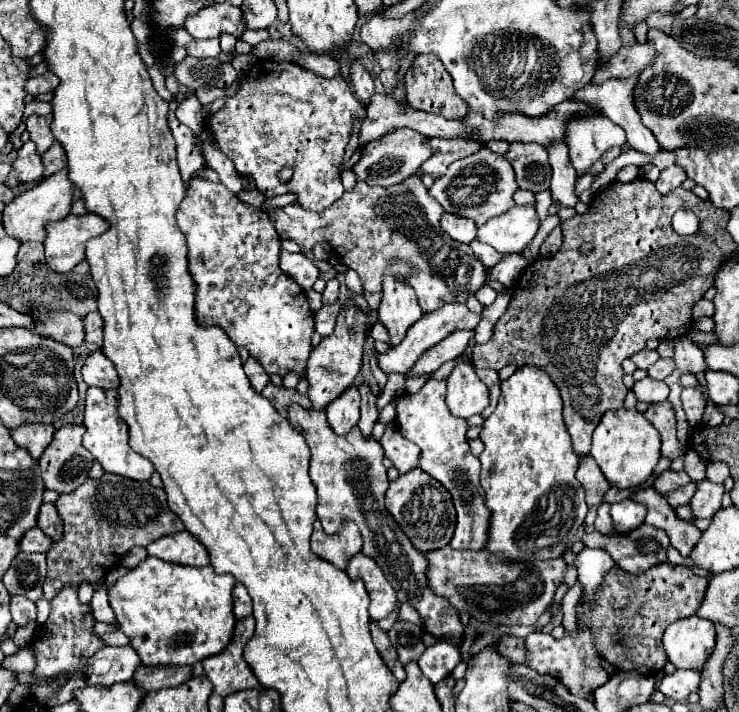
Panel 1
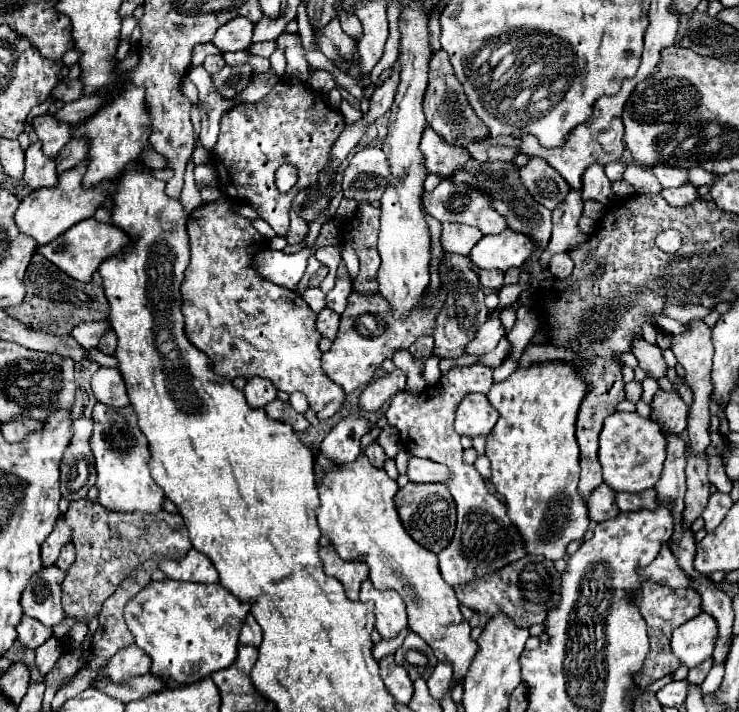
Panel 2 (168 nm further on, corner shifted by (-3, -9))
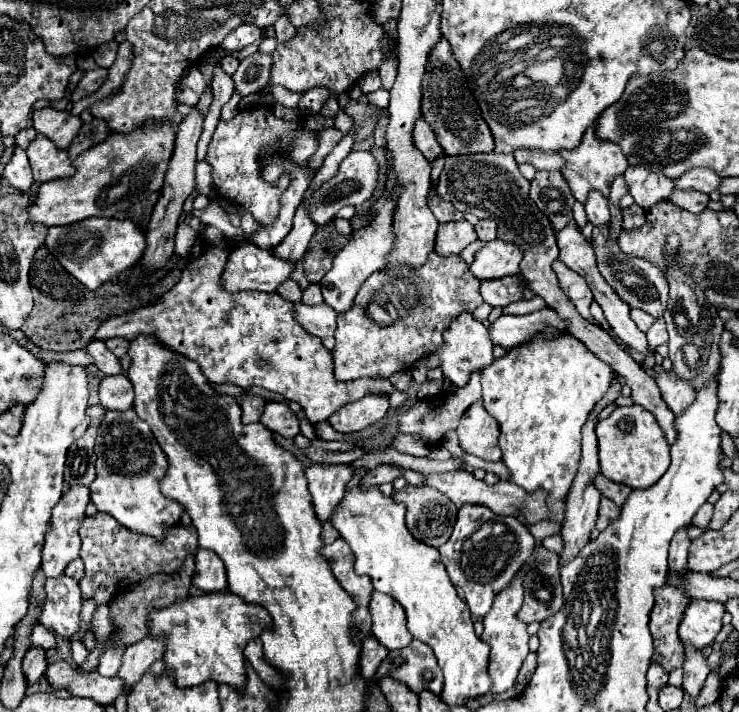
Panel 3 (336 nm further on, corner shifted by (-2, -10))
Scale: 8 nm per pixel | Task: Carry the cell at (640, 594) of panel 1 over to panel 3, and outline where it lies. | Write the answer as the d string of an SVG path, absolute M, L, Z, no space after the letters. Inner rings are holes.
M670 584L654 588L654 598L656 602L650 612L650 632L654 638L652 664L658 664L670 672L674 668L682 668L686 658L678 638L678 624L682 622L684 610L692 598Z

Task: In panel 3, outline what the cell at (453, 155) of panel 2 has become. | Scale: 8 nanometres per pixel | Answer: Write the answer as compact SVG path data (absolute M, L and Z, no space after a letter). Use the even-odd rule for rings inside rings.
M420 118L418 124L416 124L416 128L414 128L414 144L416 144L416 148L418 148L430 162L434 162L436 158L444 156L444 150L442 150L440 144L436 142L434 132L432 132L430 126L424 122L424 118Z

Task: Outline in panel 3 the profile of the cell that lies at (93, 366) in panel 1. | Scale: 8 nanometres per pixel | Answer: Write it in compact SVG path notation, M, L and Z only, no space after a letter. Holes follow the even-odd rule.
M124 374L104 376L98 386L98 396L100 396L100 404L106 410L128 410L132 408L132 400L134 400L132 384Z

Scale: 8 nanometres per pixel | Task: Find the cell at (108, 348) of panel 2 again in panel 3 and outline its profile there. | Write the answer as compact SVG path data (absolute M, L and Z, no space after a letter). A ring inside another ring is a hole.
M112 338L112 340L106 340L106 346L114 356L122 358L128 350L128 340L126 338Z

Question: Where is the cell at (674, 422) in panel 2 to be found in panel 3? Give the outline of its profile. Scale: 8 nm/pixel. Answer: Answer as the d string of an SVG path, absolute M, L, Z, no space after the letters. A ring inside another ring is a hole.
M674 372L658 374L656 384L658 384L660 392L662 392L662 400L668 404L668 408L676 416L680 416L696 398L696 392L692 390L692 386L684 384L678 376L674 376Z

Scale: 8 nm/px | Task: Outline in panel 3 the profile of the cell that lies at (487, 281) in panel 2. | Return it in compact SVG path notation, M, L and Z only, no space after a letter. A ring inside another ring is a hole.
M504 276L500 280L484 280L480 286L480 294L484 302L490 306L508 306L510 302L520 300L522 294L522 280L520 276Z

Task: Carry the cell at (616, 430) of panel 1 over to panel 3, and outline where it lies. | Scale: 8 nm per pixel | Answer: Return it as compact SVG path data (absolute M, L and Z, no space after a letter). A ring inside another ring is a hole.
M636 404L616 408L606 420L600 420L596 436L602 474L612 482L626 484L630 488L650 488L668 470L670 446L664 440L664 432L660 432L654 416Z

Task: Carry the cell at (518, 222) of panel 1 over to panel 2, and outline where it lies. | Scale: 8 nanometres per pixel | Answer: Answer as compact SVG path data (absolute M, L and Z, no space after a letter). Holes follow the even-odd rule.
M505 229L497 235L485 235L471 251L471 261L479 269L507 271L521 267L523 261L533 253L533 243L527 235Z

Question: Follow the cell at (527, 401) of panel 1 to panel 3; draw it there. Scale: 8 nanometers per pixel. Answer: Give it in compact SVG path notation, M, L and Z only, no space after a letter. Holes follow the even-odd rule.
M534 334L530 342L508 350L504 358L494 360L482 370L482 400L486 410L500 424L498 446L502 450L502 462L510 472L510 482L518 484L526 492L544 488L548 492L548 520L552 522L564 522L564 502L580 464L580 428L586 422L588 412L608 390L614 376L616 372L608 364L588 352L588 348L584 348L584 344L580 344L580 340L570 334L558 336L554 340L546 340L542 334Z

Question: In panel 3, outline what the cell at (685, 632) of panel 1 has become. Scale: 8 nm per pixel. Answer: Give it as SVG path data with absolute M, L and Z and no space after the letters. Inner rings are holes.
M692 600L678 628L682 646L694 646L698 650L710 646L722 628L722 614L722 604L712 600Z

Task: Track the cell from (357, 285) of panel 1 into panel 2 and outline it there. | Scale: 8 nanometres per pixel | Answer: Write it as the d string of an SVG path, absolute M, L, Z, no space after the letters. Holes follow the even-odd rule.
M352 242L345 244L342 248L341 256L352 278L356 278L359 272L359 259L352 246Z

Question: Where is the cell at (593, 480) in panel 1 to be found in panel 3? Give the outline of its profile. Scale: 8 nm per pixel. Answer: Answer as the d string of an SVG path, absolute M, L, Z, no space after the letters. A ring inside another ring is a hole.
M602 498L600 500L600 512L598 512L598 522L596 522L596 528L598 530L604 530L608 526L608 522L616 520L620 516L620 508L616 504L612 504L612 500L608 498Z

